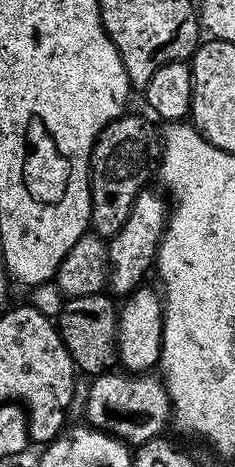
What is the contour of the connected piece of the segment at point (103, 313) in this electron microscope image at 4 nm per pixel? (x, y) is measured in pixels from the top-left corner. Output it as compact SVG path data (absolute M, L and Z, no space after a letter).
M105 292L91 296L65 298L62 303L61 311L55 314L55 325L74 366L82 375L96 376L110 373L118 365L118 303Z

